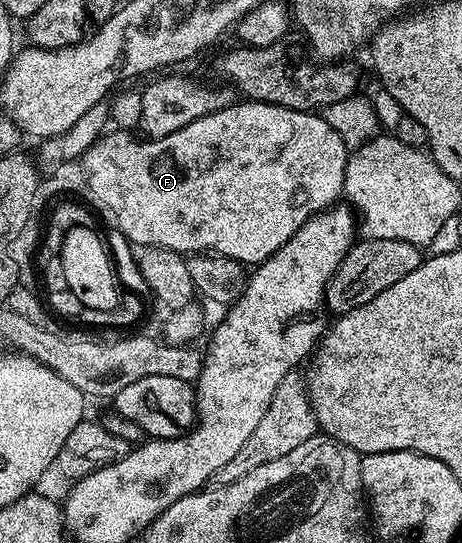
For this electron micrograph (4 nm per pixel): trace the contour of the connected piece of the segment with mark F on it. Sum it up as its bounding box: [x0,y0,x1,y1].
[81,99,349,266]

